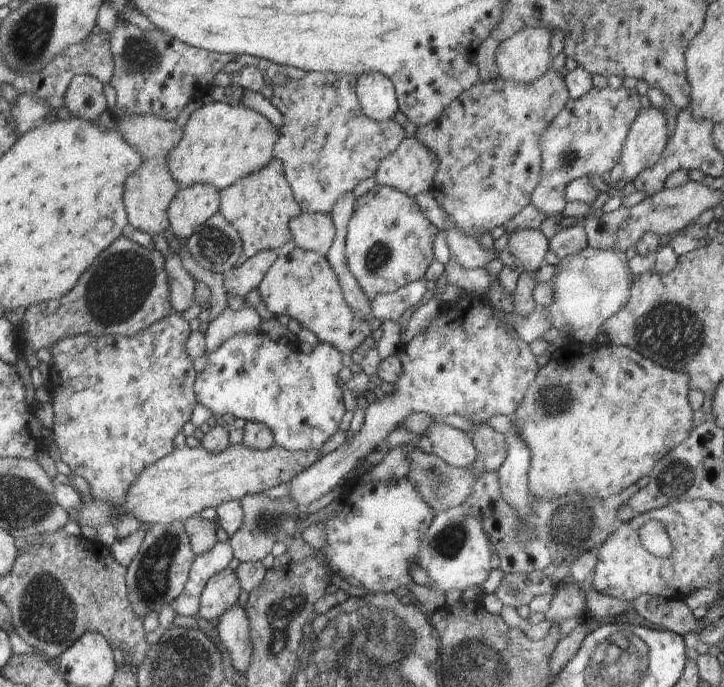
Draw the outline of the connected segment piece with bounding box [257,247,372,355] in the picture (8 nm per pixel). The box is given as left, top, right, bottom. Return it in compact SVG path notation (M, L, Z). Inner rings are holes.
M295 247L288 255L280 254L257 290L274 317L287 314L297 320L301 328L309 328L320 343L331 344L341 354L352 355L363 340L371 335L370 323L355 316L342 294L334 269L318 253Z

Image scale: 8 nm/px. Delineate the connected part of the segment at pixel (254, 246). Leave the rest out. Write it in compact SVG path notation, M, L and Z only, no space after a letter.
M272 159L266 166L244 175L232 186L219 190L219 195L220 214L238 231L246 258L263 250L278 250L292 240L289 220L302 210L286 180L280 160Z

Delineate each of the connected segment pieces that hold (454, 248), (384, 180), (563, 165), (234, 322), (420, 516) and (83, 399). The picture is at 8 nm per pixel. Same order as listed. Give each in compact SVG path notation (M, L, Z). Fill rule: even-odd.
M444 228L444 236L452 258L466 269L482 268L498 259L499 252L493 249L484 249L474 237Z
M404 137L400 146L397 146L391 155L380 161L374 178L378 185L397 188L402 193L415 198L417 194L426 192L433 186L438 165L438 157L427 146L424 146L424 143L421 143L416 137Z
M607 86L603 89L592 87L586 94L577 99L568 99L560 112L540 135L541 148L541 175L538 186L532 191L531 203L545 218L562 213L567 200L564 189L569 182L580 177L599 176L610 172L616 164L621 162L621 152L634 119L641 111L640 95L636 88L620 87L612 89Z
M252 306L241 311L226 307L215 319L206 325L206 352L216 350L227 338L238 333L254 332L260 329L260 315Z
M408 478L389 481L374 481L360 484L360 489L341 500L342 508L333 517L323 522L326 541L320 550L329 568L342 576L352 586L362 586L370 594L394 593L398 588L408 588L412 584L412 562L419 565L419 550L432 524L434 510L421 497L419 488Z
M172 312L153 322L150 326L139 330L131 337L122 335L104 335L95 337L89 334L74 335L68 338L57 340L53 345L49 346L49 352L52 354L52 365L50 366L49 377L47 379L46 387L52 394L53 402L52 408L54 412L53 426L53 439L62 462L66 462L74 472L75 476L84 478L91 488L91 498L95 501L102 501L109 503L114 507L120 507L123 500L127 496L128 489L133 482L139 477L139 474L150 465L153 465L157 460L170 454L175 446L174 437L182 431L182 427L186 422L191 420L193 408L197 404L196 395L193 389L197 372L194 370L194 365L186 352L186 340L190 336L190 326L188 321L184 319L183 313Z

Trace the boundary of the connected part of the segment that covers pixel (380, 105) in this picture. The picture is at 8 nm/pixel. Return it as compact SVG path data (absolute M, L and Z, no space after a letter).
M376 71L364 73L358 77L356 94L368 118L378 122L394 120L399 104L390 78Z

